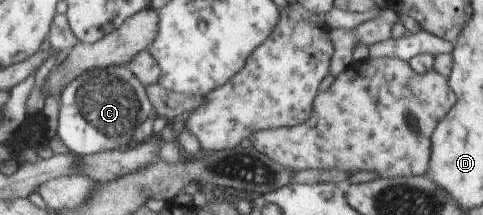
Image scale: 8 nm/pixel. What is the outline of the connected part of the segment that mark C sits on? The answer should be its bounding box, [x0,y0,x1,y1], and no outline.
[58,65,158,156]

